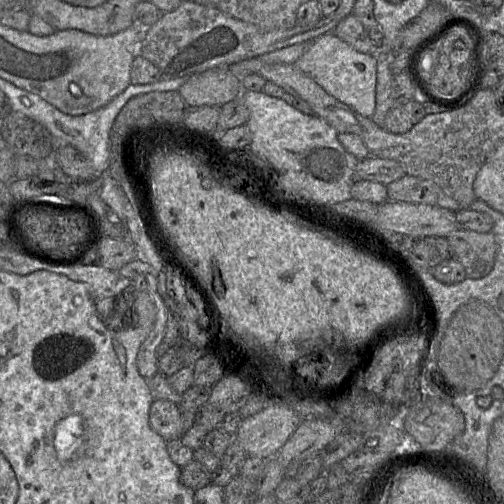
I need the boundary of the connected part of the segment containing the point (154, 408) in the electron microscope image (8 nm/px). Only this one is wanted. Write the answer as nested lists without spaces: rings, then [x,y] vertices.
[[[153,400],[149,410],[152,429],[166,442],[180,439],[183,428],[179,406],[169,400]]]

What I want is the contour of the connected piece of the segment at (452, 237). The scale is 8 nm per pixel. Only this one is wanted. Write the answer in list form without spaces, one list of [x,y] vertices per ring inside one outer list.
[[[458,228],[447,237],[447,241],[451,257],[463,265],[466,278],[483,278],[492,271],[497,252],[492,232],[479,233]]]

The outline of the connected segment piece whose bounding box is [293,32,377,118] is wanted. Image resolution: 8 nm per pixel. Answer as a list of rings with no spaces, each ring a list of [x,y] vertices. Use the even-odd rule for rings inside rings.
[[[331,32],[310,42],[303,55],[293,65],[340,102],[364,117],[372,117],[376,102],[376,54],[361,53]]]

